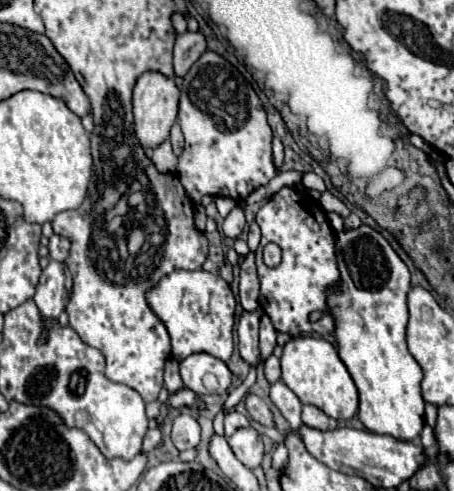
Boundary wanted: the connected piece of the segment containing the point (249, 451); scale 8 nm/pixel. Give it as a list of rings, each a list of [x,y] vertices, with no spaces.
[[[239,428],[233,436],[227,438],[233,454],[239,462],[243,462],[247,468],[255,470],[261,466],[263,460],[263,442],[255,428]]]

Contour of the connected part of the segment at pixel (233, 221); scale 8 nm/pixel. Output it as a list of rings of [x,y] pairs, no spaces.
[[[235,206],[235,208],[229,212],[229,216],[225,218],[225,222],[223,222],[223,232],[225,232],[225,236],[227,236],[227,238],[237,240],[237,236],[243,232],[243,226],[245,226],[243,208]]]

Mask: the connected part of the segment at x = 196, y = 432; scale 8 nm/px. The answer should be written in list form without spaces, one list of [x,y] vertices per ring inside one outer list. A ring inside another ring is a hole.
[[[181,414],[173,422],[173,432],[171,440],[177,450],[187,450],[187,448],[197,448],[201,440],[201,426],[191,414]]]

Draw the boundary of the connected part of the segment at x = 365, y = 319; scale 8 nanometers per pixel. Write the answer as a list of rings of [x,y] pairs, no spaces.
[[[361,226],[357,230],[349,228],[335,234],[335,248],[343,284],[339,292],[329,296],[329,308],[335,316],[339,356],[359,390],[359,420],[369,432],[389,434],[397,440],[415,440],[421,436],[421,430],[425,426],[425,402],[421,396],[423,370],[419,368],[417,360],[409,354],[405,342],[407,292],[411,290],[409,270],[389,246],[389,242],[369,226]]]

